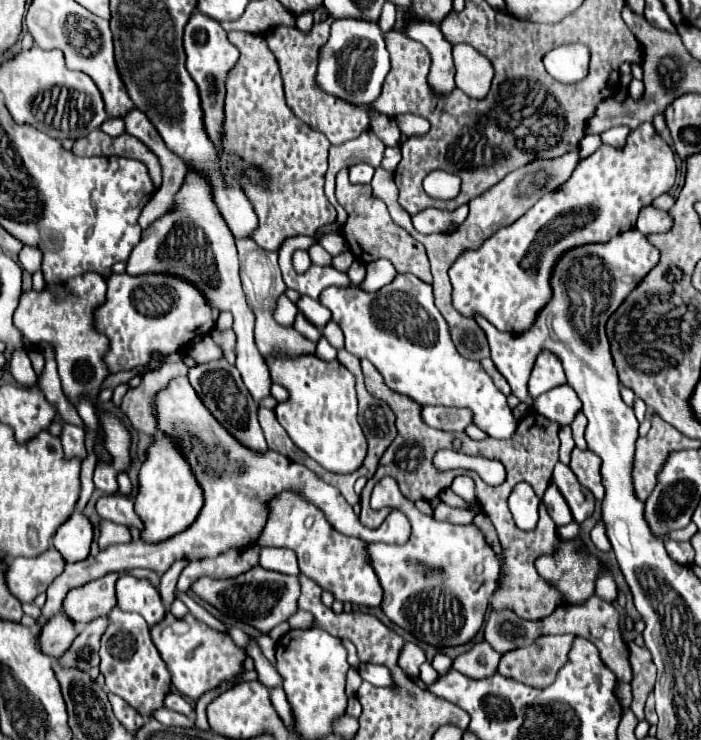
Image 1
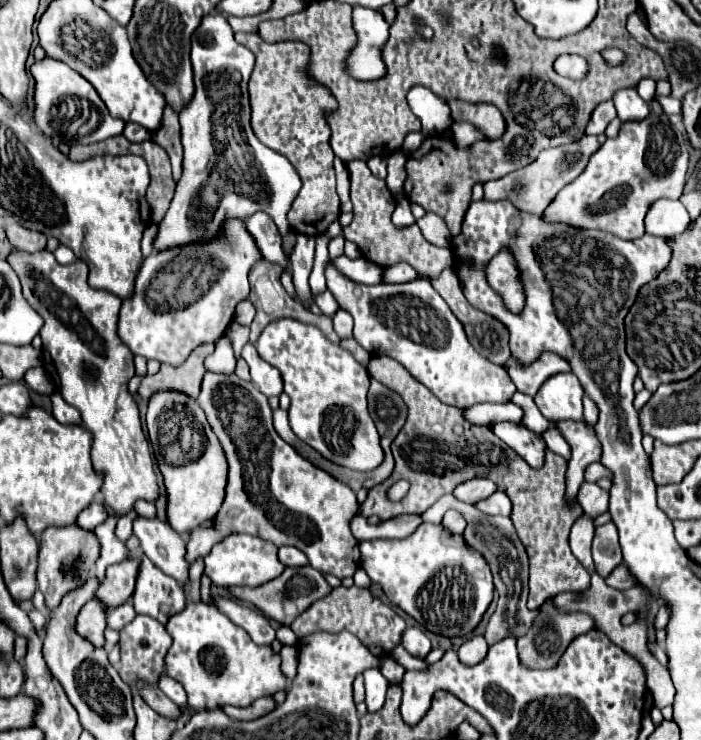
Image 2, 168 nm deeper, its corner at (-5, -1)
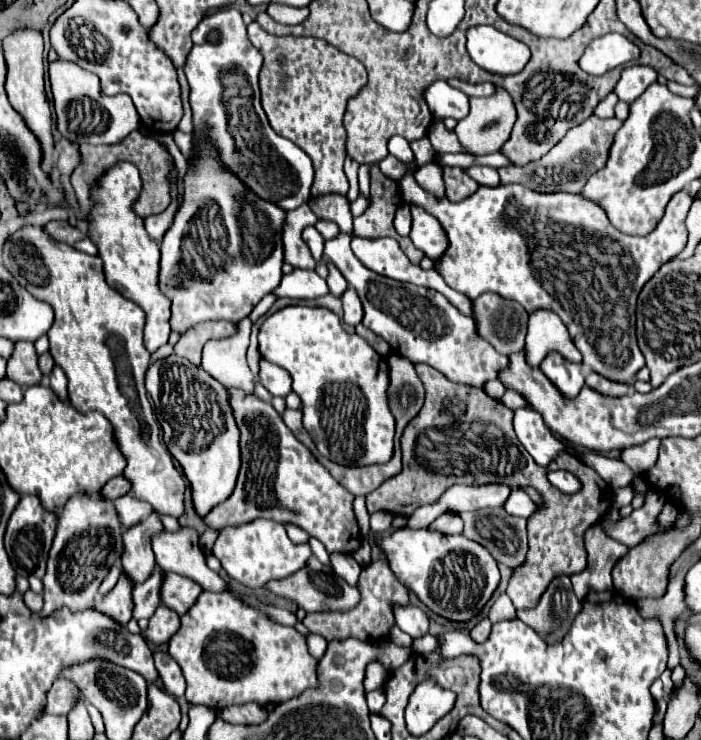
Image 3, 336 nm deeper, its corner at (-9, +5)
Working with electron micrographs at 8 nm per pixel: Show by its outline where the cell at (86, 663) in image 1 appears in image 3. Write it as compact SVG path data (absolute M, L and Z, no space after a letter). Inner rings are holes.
M155 566L153 574L145 582L133 586L133 620L151 618L153 610L161 604L161 598L159 598L161 576L163 576L163 570Z

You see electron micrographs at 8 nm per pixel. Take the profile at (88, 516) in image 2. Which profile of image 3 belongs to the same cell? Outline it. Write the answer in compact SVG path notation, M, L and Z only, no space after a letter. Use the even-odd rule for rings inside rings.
M117 476L117 478L113 478L111 482L107 482L107 484L101 488L99 496L101 496L101 498L117 500L117 498L125 496L127 492L129 492L129 482L127 482L123 476Z

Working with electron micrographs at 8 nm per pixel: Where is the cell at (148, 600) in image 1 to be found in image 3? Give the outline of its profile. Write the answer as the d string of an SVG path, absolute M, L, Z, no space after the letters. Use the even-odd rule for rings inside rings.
M165 572L165 582L161 582L161 602L163 606L169 606L179 616L185 614L201 594L201 586L193 580L177 574Z

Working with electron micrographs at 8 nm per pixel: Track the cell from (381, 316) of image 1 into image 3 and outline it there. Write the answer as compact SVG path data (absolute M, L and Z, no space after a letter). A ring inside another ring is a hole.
M343 232L337 238L327 240L325 242L325 258L329 262L333 262L333 266L337 266L337 270L343 274L347 284L353 290L357 290L357 296L361 298L363 312L365 312L365 316L363 316L365 328L369 328L377 336L381 336L391 346L391 352L397 352L397 354L409 358L411 362L429 364L435 370L439 370L441 374L445 374L445 378L449 378L451 382L473 386L473 388L483 388L489 380L497 380L497 374L501 374L501 370L505 370L505 366L509 364L509 358L499 354L487 340L483 340L477 334L473 318L469 318L467 314L461 314L443 294L437 294L435 290L415 286L415 284L397 282L397 280L389 280L385 276L373 274L371 270L361 266L361 262L353 256L349 242L351 242L351 236L343 234Z

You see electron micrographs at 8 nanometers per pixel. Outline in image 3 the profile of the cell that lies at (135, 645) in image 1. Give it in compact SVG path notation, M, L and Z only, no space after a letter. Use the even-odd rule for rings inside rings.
M159 606L155 614L149 618L145 640L151 642L153 646L161 646L161 644L167 644L177 630L179 630L179 616L173 610Z

